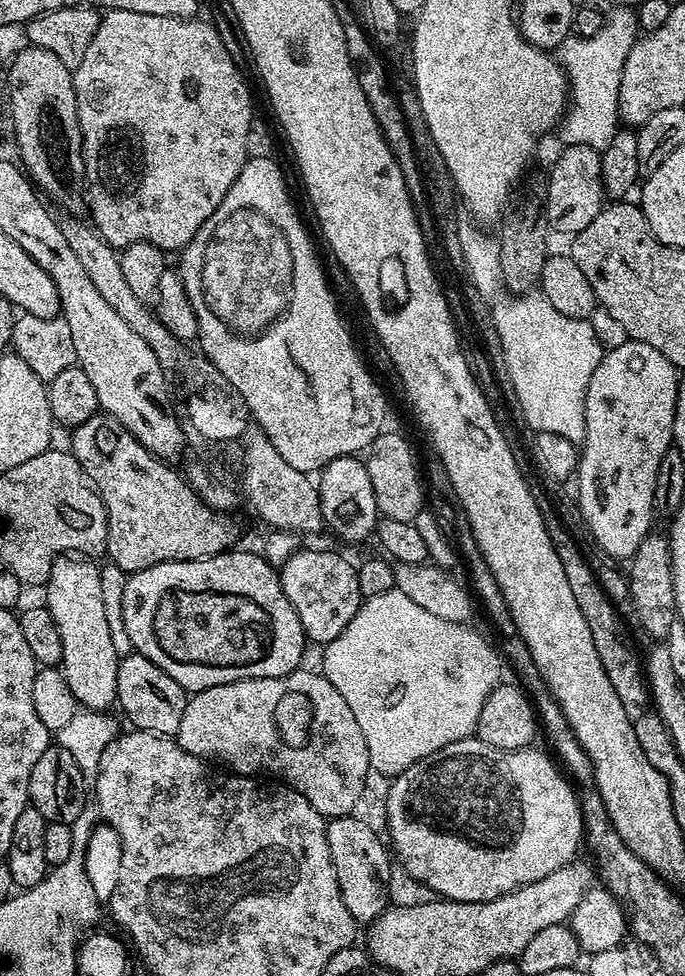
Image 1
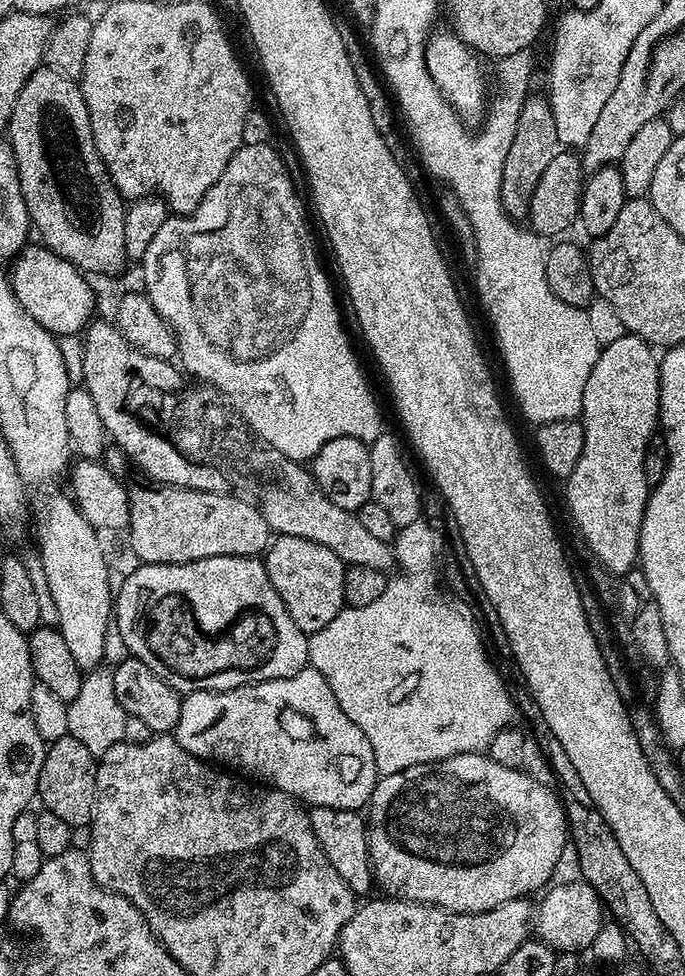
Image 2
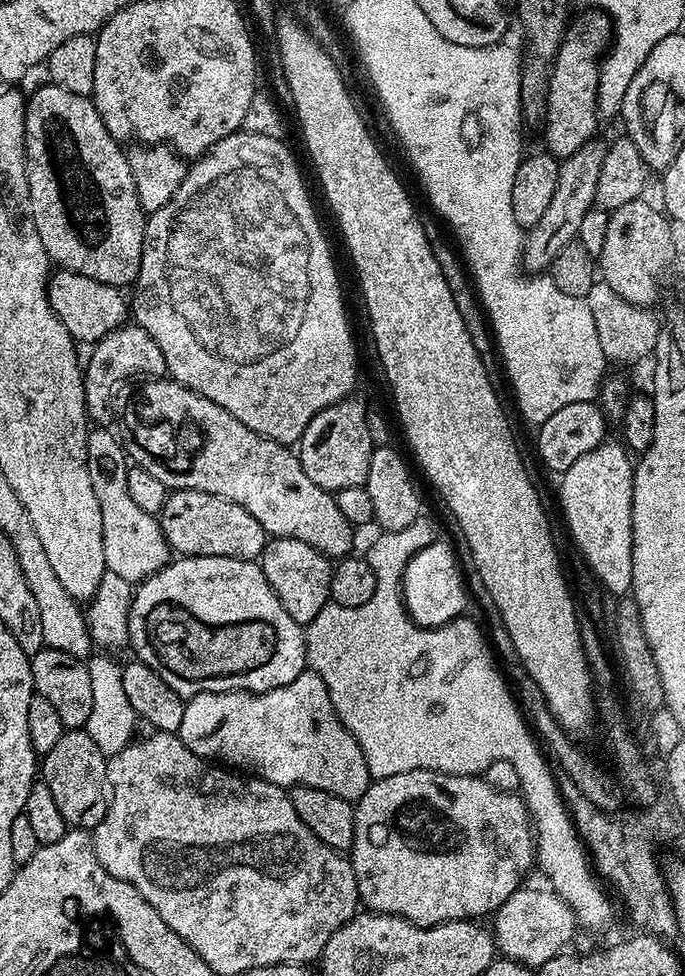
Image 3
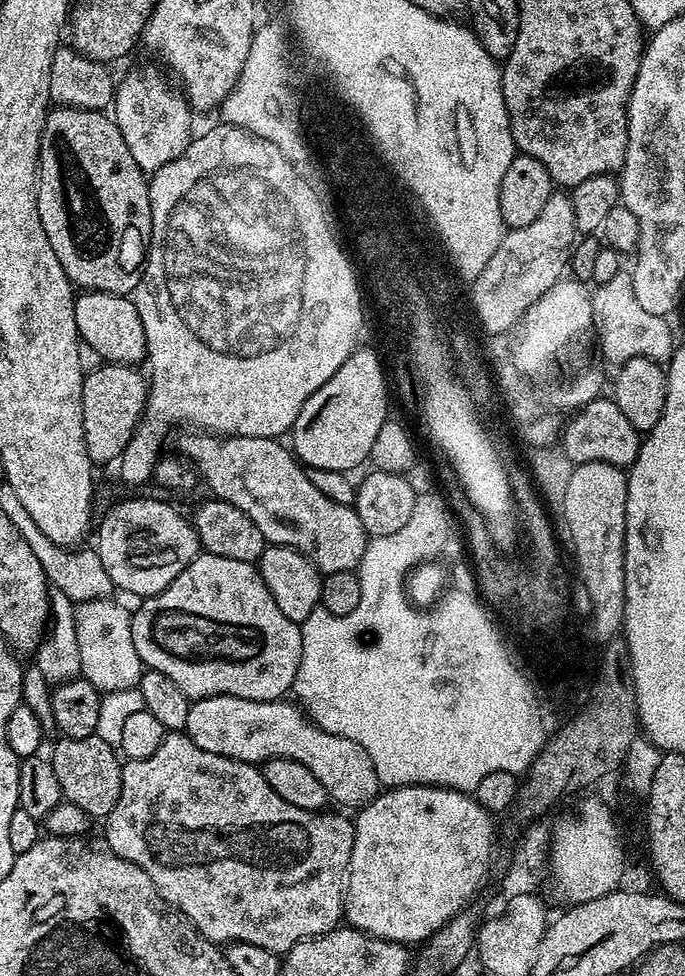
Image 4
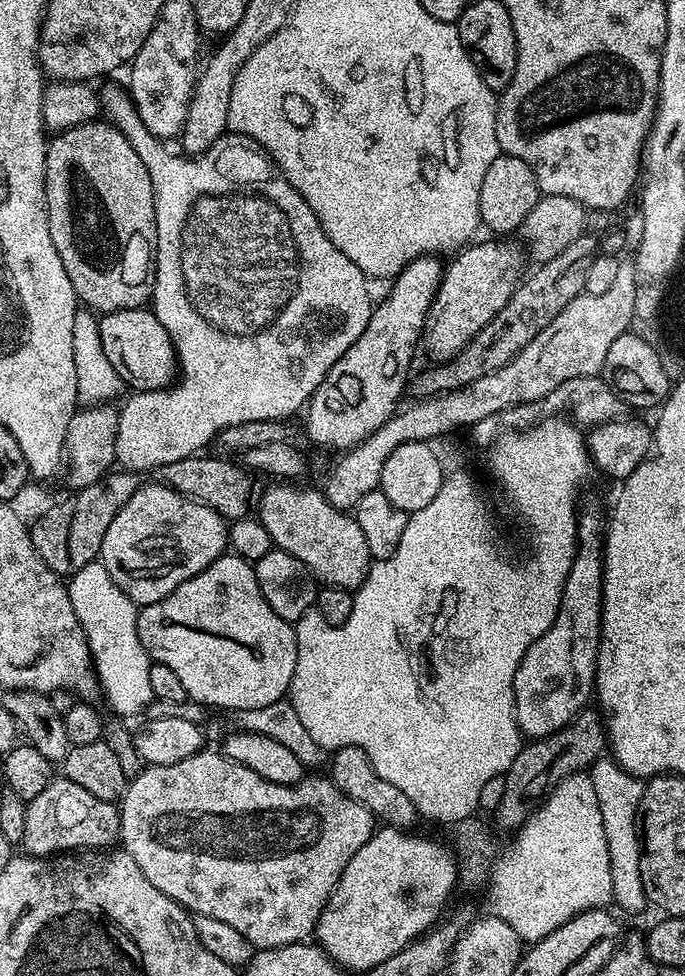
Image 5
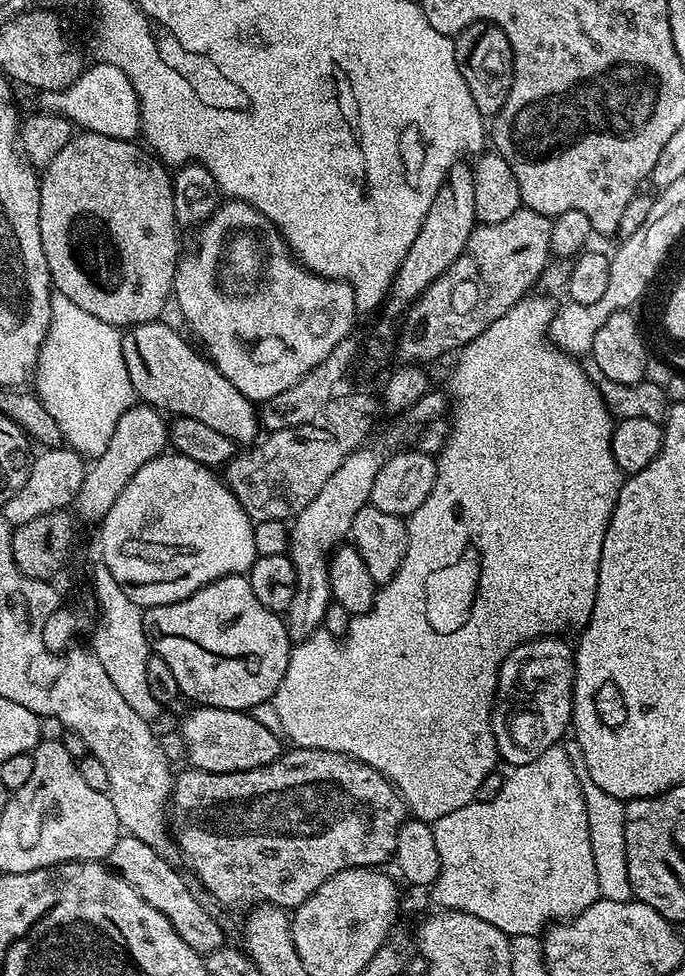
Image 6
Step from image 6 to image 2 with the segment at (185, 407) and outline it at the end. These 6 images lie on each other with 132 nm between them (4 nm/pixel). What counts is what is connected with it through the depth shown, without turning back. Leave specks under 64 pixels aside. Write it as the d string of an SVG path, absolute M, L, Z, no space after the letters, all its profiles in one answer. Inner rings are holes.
M24 247L10 268L12 289L21 306L34 322L38 322L38 326L57 338L83 333L97 315L96 292L88 281L91 279L50 249L32 247Z

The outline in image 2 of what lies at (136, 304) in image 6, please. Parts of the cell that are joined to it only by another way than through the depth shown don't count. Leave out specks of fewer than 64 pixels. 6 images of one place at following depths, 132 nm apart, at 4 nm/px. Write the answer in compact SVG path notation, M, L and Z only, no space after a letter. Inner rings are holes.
M47 66L37 68L36 73L22 86L22 90L14 102L12 116L8 119L6 139L12 145L12 153L16 159L18 174L20 175L22 194L28 207L28 217L32 220L35 235L40 235L39 243L43 247L50 249L54 254L66 258L66 262L70 262L75 268L79 268L85 274L97 272L100 276L112 276L115 272L122 271L124 264L127 265L129 263L128 251L126 250L126 201L114 186L114 182L98 154L98 146L94 146L94 134L90 130L90 114L86 110L86 102L82 98L82 90L79 83L68 76L58 74L53 68Z

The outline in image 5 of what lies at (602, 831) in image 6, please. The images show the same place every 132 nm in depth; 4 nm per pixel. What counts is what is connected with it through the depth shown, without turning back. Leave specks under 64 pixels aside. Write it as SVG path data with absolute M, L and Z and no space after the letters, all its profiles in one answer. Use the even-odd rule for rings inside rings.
M601 758L591 765L589 776L594 782L594 794L602 815L606 844L610 855L611 890L613 903L630 914L647 909L647 896L642 886L640 850L642 842L638 829L638 813L645 781L632 776L610 758Z

